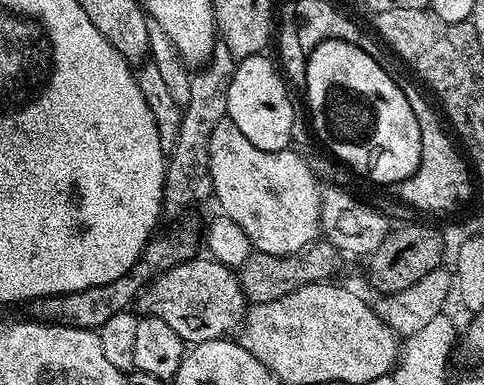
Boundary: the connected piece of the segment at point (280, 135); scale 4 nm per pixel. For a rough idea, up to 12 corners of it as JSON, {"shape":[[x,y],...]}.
{"shape":[[268,54],[240,60],[227,111],[259,149],[293,139],[290,88]]}

